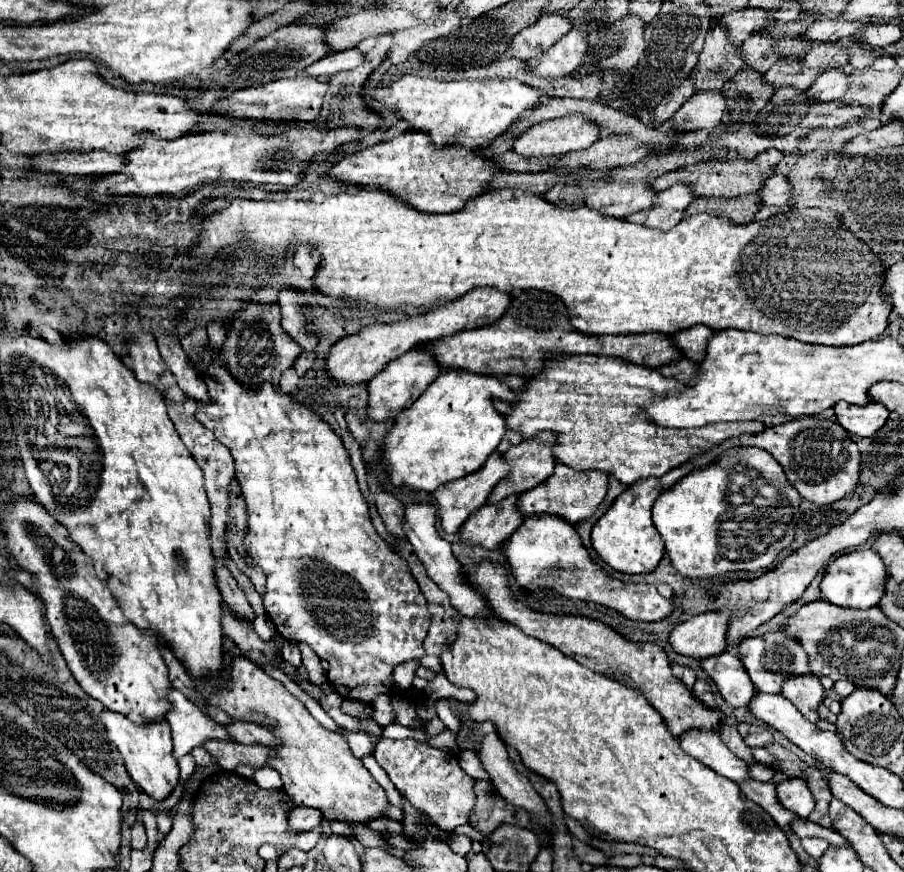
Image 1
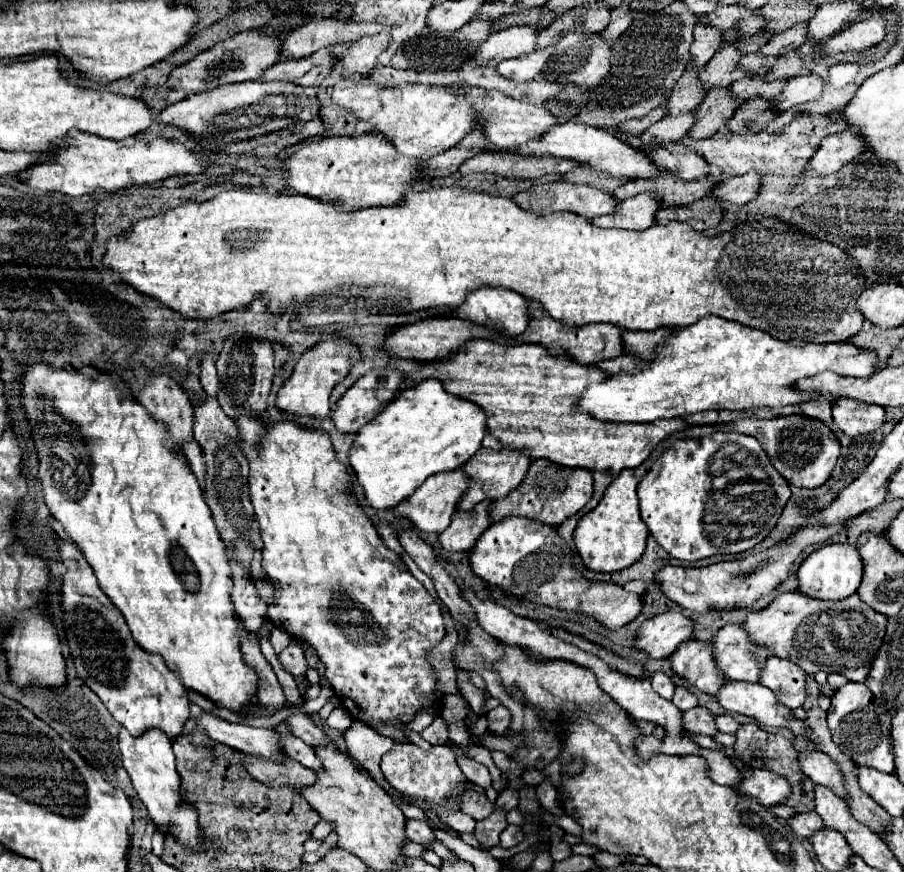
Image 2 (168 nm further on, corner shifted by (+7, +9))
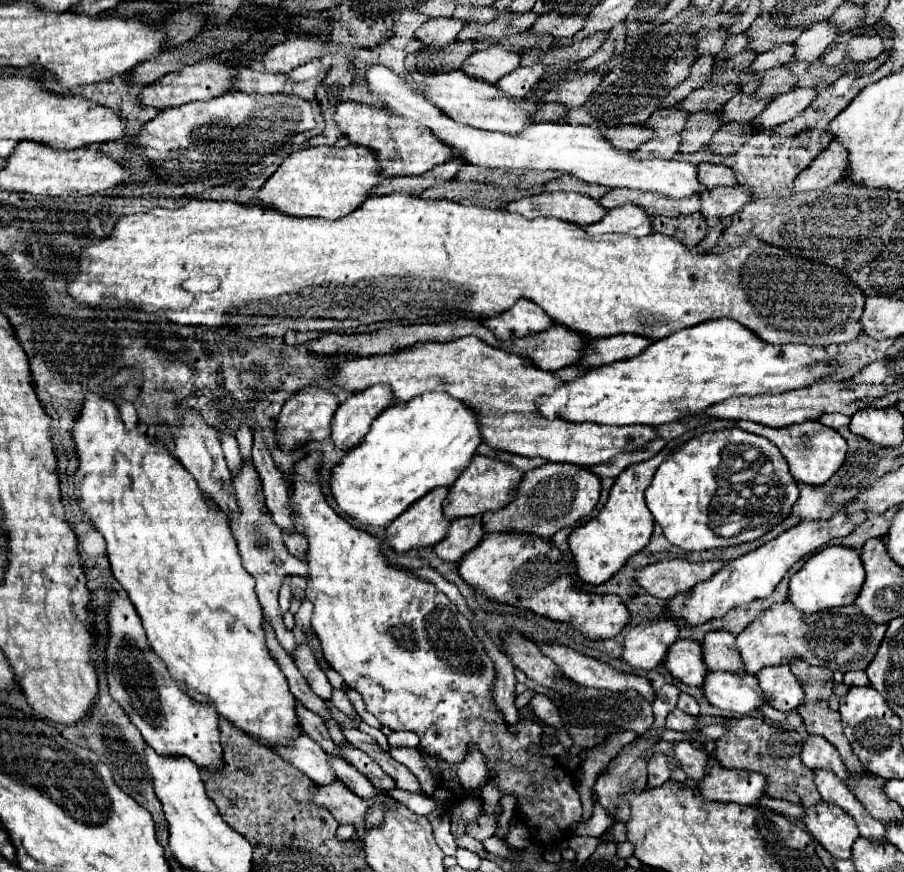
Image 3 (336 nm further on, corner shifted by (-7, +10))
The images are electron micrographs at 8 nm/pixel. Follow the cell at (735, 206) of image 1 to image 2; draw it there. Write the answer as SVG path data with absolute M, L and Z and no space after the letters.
M704 197L690 205L664 207L656 213L656 219L662 225L668 221L688 221L698 231L712 231L722 221L722 217L724 217L722 203L714 197Z

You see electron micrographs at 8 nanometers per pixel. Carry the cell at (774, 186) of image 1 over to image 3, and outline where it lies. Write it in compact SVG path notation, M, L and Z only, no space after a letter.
M720 186L712 190L706 188L702 190L700 200L702 200L700 214L704 218L728 218L750 202L750 192L744 186L734 186L734 188Z

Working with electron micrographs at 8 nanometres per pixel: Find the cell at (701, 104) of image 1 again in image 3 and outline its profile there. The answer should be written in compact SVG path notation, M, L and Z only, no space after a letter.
M674 134L670 138L654 138L642 144L634 156L636 158L672 158L678 152L680 146L680 134Z

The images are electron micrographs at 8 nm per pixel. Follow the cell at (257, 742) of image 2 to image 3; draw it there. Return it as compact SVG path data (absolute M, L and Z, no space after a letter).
M306 734L296 738L292 746L274 746L272 750L302 770L316 784L330 784L338 780L330 766L330 756Z

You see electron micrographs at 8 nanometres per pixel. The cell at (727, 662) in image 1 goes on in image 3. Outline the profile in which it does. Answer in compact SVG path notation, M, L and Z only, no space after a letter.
M678 638L666 652L664 666L676 680L690 686L702 686L706 676L702 650L696 640Z

